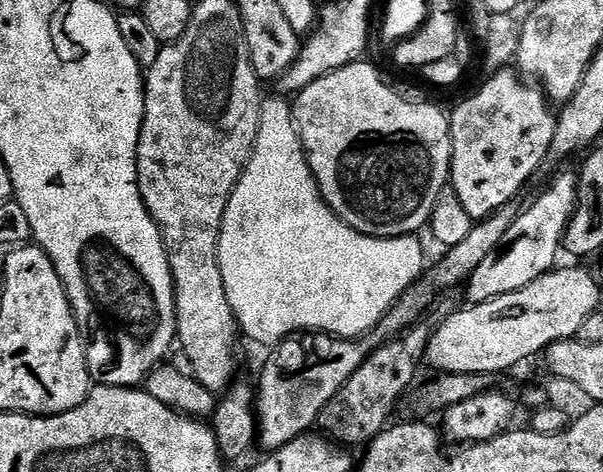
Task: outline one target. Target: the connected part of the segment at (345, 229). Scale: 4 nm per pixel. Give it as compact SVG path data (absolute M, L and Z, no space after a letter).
M269 98L262 99L261 101L261 113L259 114L259 130L257 131L257 137L255 138L255 146L253 147L253 153L249 159L249 165L245 168L245 173L239 178L239 182L235 186L235 190L231 194L231 198L227 202L227 210L223 214L223 226L221 227L221 237L219 238L219 270L223 270L223 286L227 290L227 298L231 302L231 310L235 314L237 319L238 329L242 333L245 332L254 340L257 344L269 344L268 346L276 346L281 343L282 340L293 335L295 332L304 332L306 330L312 330L315 332L323 332L334 338L361 338L368 334L373 327L375 327L383 317L387 314L387 310L391 310L391 306L398 300L404 292L406 292L412 284L416 284L418 280L422 279L423 273L426 271L427 263L425 264L425 248L417 241L416 235L410 234L408 236L368 236L363 234L359 230L355 230L351 226L347 226L347 222L343 222L336 214L329 208L329 204L321 196L321 191L317 185L317 179L313 176L313 171L309 165L309 160L305 156L305 147L301 144L301 135L297 133L297 123L293 120L293 106L288 99L277 98L281 100L269 100Z

